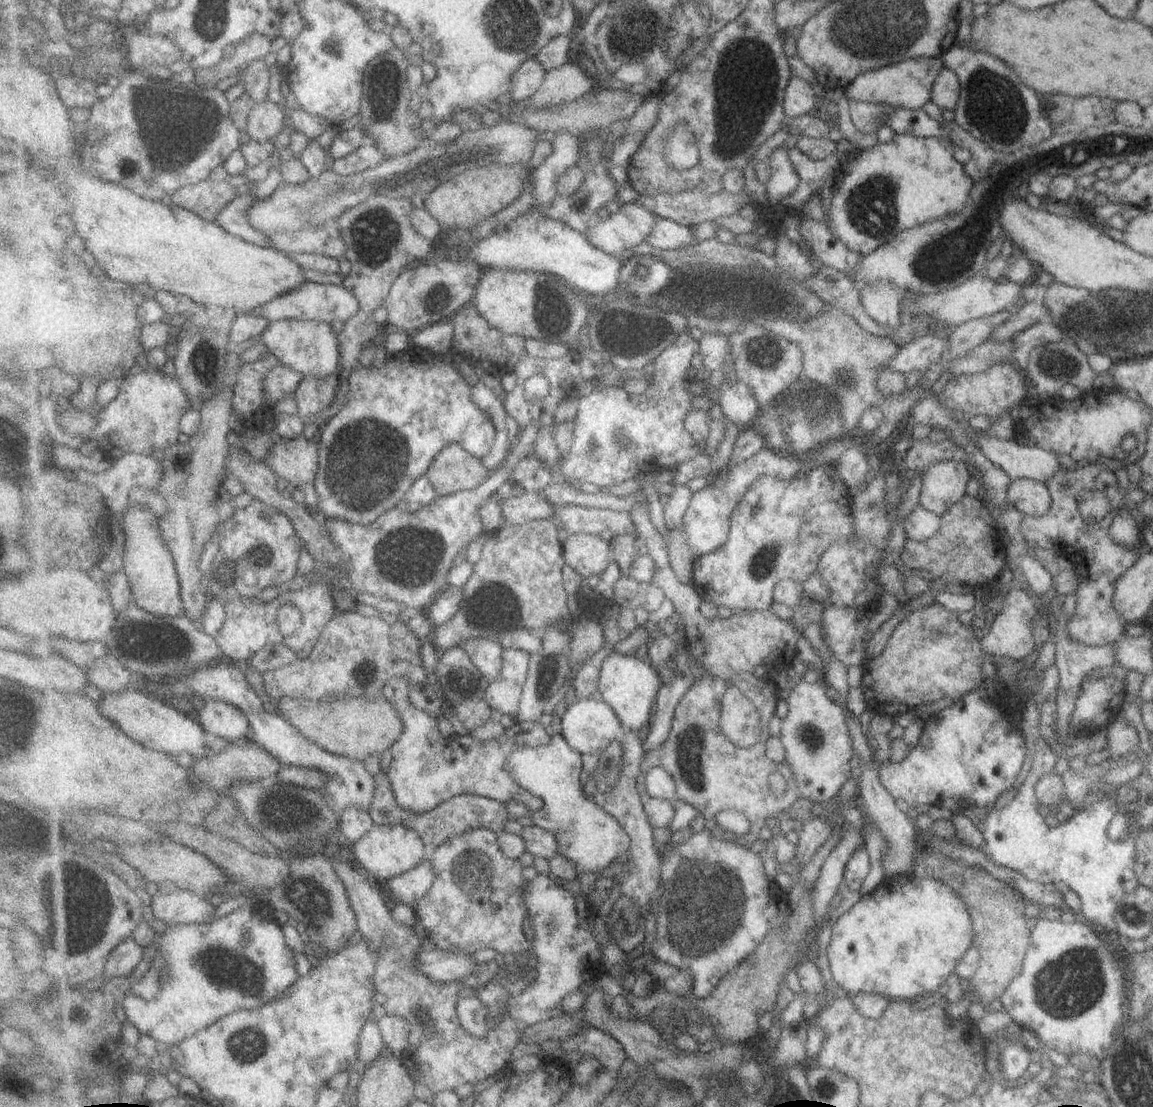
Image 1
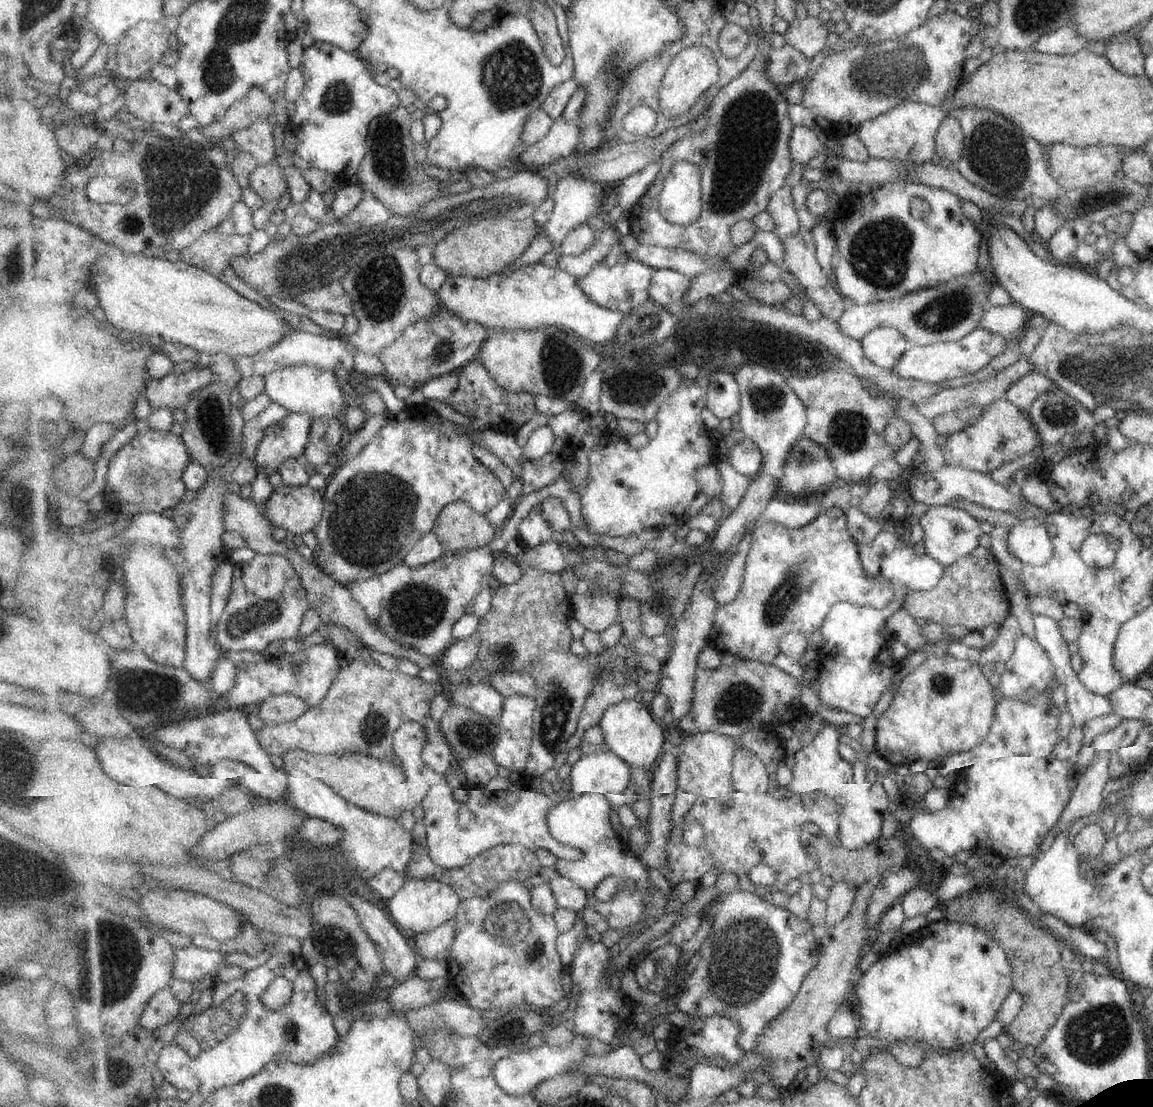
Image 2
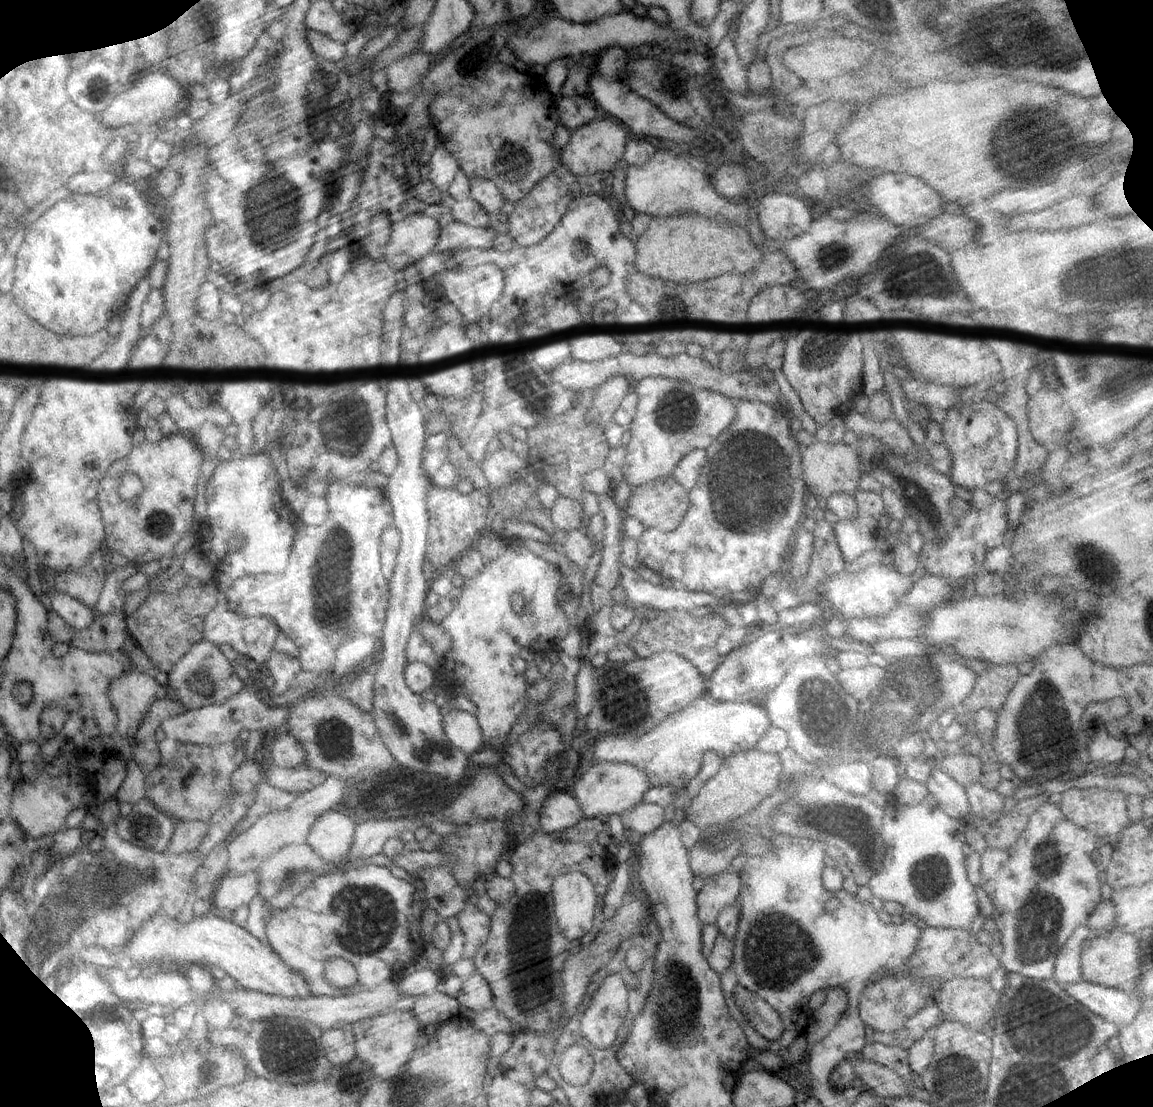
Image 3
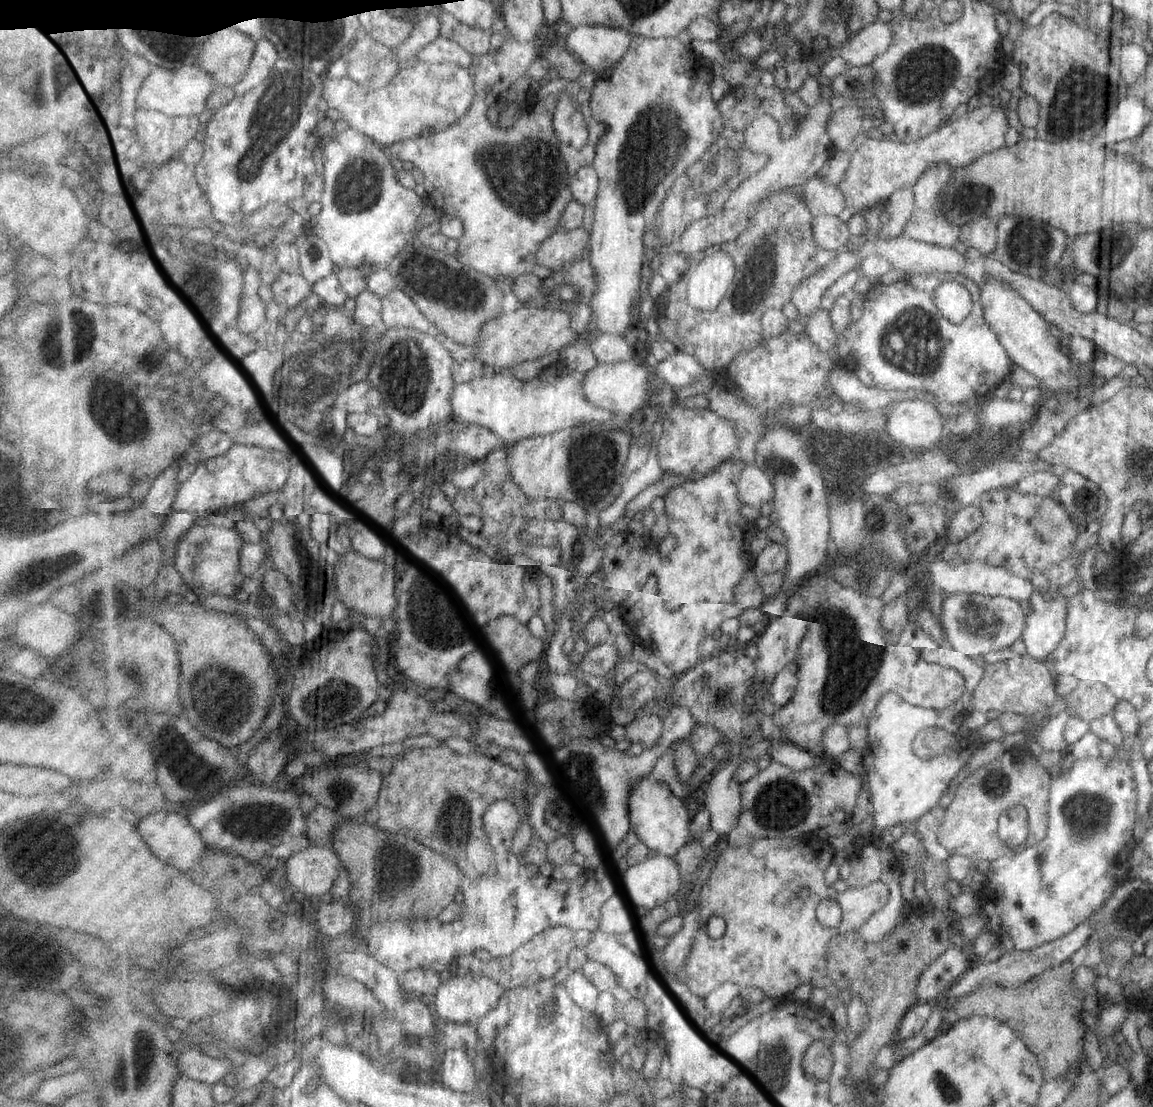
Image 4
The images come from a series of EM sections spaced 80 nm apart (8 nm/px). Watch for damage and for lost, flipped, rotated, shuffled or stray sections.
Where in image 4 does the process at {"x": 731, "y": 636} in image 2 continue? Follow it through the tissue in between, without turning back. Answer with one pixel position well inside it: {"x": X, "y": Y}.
{"x": 859, "y": 650}

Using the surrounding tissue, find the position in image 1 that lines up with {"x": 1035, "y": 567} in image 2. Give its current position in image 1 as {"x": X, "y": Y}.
{"x": 1030, "y": 517}

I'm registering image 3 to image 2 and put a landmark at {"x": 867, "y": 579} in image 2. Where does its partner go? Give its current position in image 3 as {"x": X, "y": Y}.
{"x": 265, "y": 603}

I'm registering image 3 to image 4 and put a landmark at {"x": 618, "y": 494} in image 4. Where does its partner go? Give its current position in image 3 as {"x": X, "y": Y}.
{"x": 582, "y": 681}

